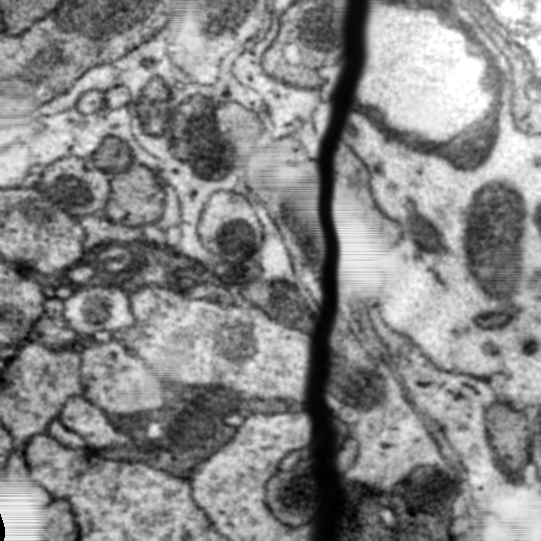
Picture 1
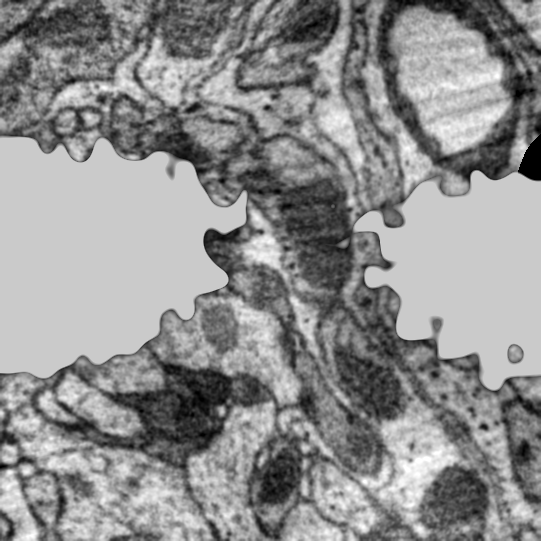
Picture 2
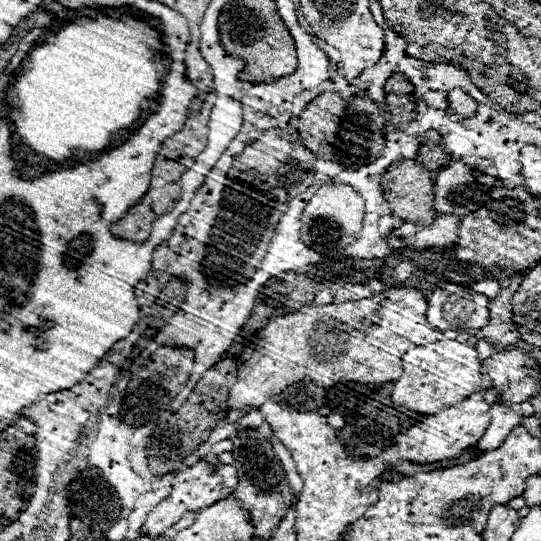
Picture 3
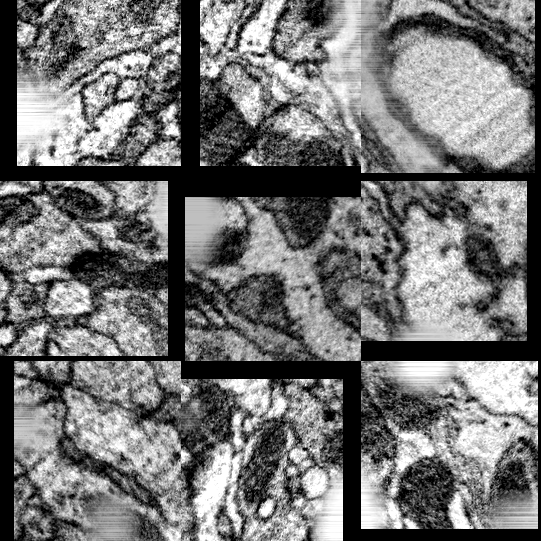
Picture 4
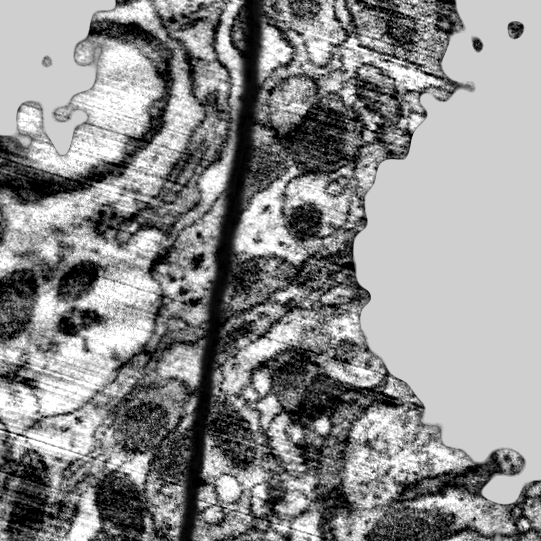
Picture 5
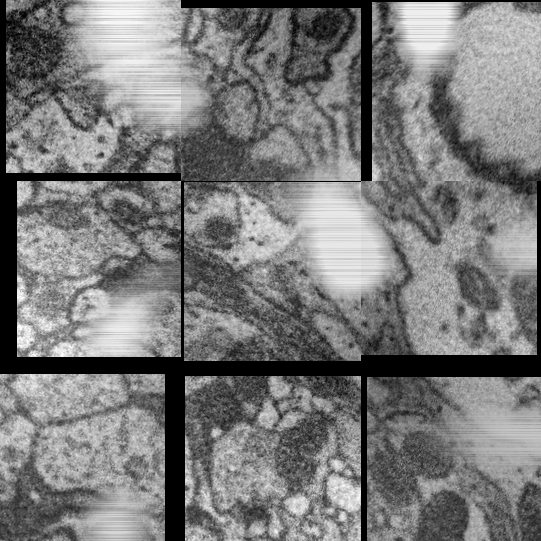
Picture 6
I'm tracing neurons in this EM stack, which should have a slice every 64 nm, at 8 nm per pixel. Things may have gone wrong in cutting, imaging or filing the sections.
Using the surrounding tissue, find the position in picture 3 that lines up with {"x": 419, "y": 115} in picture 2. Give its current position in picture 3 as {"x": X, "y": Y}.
{"x": 128, "y": 115}

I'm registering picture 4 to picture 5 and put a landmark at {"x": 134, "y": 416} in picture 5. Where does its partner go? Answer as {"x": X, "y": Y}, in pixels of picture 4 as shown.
{"x": 420, "y": 403}

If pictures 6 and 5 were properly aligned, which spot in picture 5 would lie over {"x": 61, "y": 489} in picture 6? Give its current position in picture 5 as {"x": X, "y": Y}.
{"x": 461, "y": 478}

